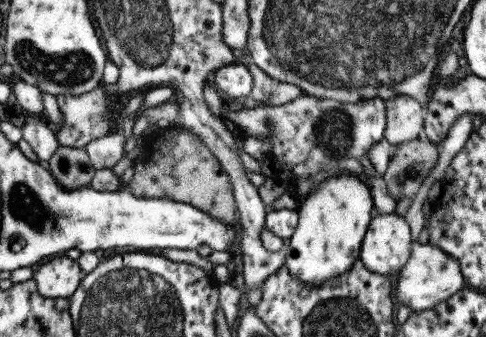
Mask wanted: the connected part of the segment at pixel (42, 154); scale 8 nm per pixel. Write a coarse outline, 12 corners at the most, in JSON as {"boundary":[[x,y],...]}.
{"boundary":[[38,117],[26,119],[22,138],[42,164],[60,146],[55,128]]}

